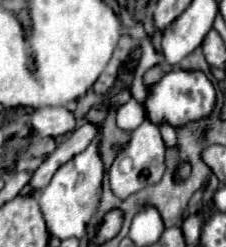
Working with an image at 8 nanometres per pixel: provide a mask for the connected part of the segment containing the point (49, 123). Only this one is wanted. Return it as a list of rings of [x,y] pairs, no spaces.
[[[63,106],[39,108],[33,112],[27,126],[37,130],[37,136],[63,136],[75,128],[75,114]]]

